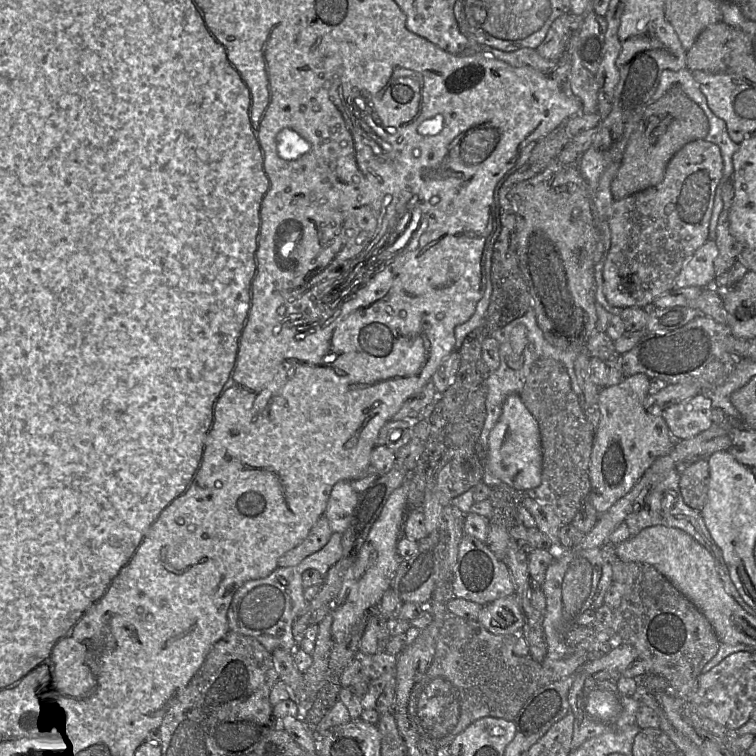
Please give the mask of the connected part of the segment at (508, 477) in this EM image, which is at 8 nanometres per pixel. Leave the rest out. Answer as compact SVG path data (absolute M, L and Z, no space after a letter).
M520 394L509 395L501 416L488 438L488 452L483 464L486 470L518 491L526 491L541 483L542 447L538 423L523 403Z

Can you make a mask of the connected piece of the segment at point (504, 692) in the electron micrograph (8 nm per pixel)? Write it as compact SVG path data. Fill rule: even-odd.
M449 615L438 636L431 665L415 684L409 700L409 714L419 736L436 748L449 747L458 734L483 717L514 720L527 699L539 687L541 662L530 655L514 653L518 634L493 634L477 620Z

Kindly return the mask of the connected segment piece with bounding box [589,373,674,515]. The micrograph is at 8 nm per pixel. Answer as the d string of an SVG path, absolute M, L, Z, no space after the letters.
M638 373L621 383L601 388L599 424L594 433L589 464L589 499L598 514L605 513L626 495L658 457L669 454L674 439L661 414L648 412L643 402L649 395L650 378Z

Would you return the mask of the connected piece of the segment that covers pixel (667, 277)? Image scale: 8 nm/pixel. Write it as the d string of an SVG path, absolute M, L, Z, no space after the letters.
M698 139L684 145L672 157L659 184L611 203L606 211L611 245L603 267L603 292L610 305L651 308L657 297L674 287L674 279L685 263L708 240L715 192L722 178L720 148Z

